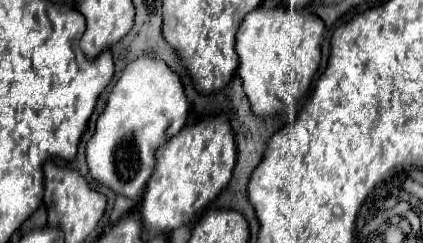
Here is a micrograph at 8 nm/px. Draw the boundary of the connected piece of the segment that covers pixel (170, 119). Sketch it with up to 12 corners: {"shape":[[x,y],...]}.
{"shape":[[162,59],[126,65],[88,141],[90,175],[140,199],[188,99]]}

